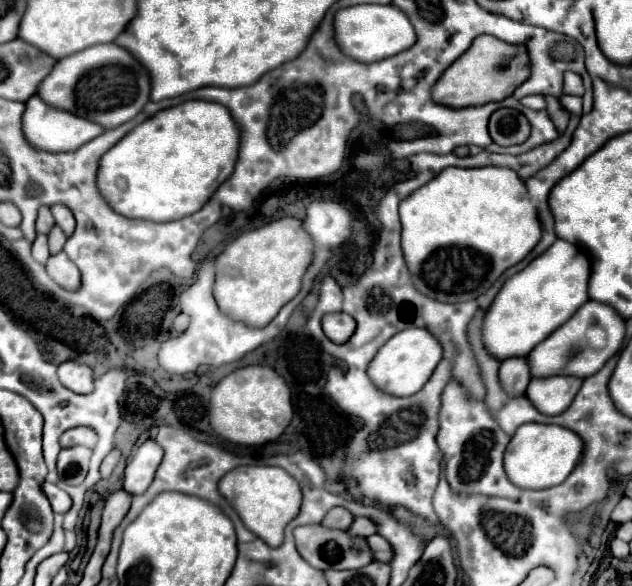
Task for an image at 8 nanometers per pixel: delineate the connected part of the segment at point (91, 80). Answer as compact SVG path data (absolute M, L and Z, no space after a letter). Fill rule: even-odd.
M104 43L58 59L48 77L44 77L40 83L36 95L42 97L44 103L78 117L84 115L86 99L86 119L102 125L104 129L112 129L130 121L142 111L142 107L148 103L150 79L146 69L128 51L114 43Z

